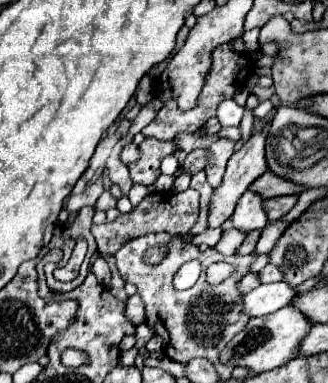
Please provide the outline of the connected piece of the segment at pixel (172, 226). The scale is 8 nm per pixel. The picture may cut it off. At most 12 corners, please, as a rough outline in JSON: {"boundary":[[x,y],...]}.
{"boundary":[[152,192],[114,222],[92,224],[98,252],[126,238],[188,234],[198,192]]}

